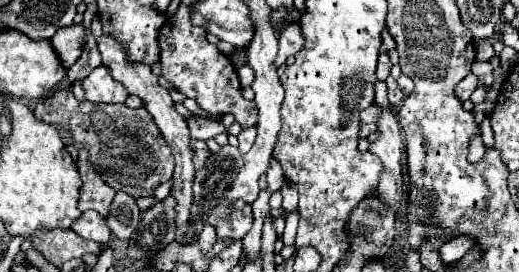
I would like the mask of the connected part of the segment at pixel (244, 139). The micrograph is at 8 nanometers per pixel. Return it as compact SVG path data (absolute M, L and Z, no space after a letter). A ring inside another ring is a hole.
M256 127L244 129L238 135L238 148L243 154L246 154L253 146L256 139Z

